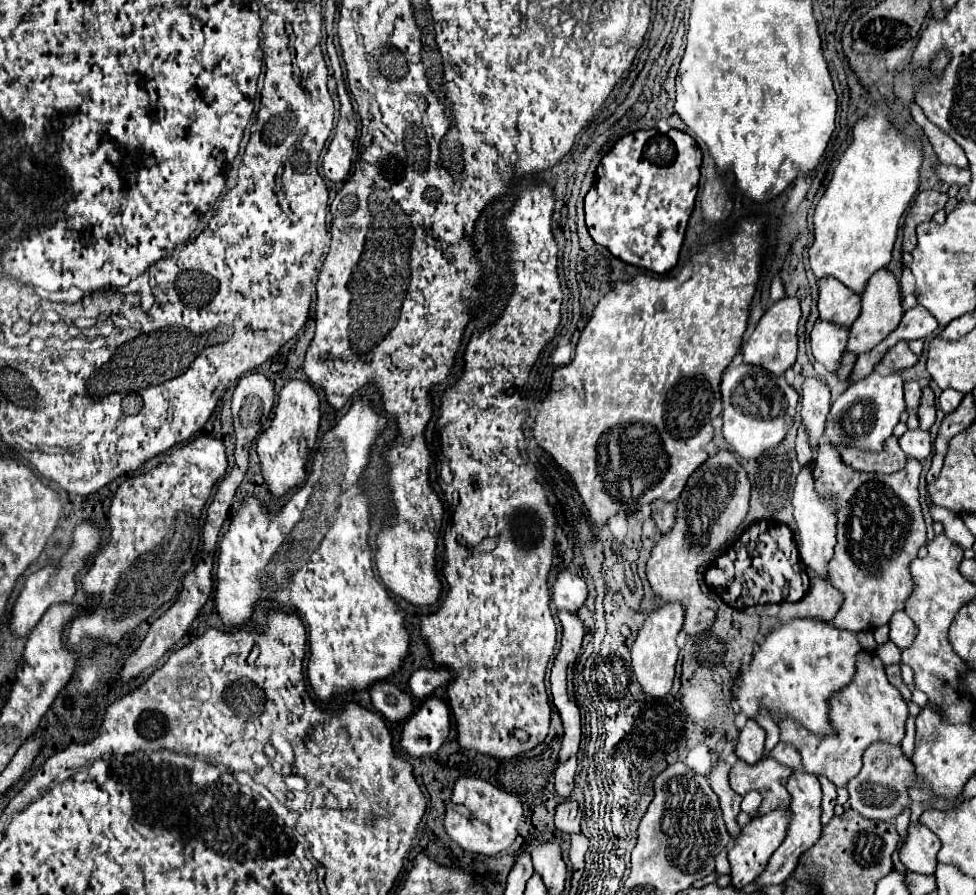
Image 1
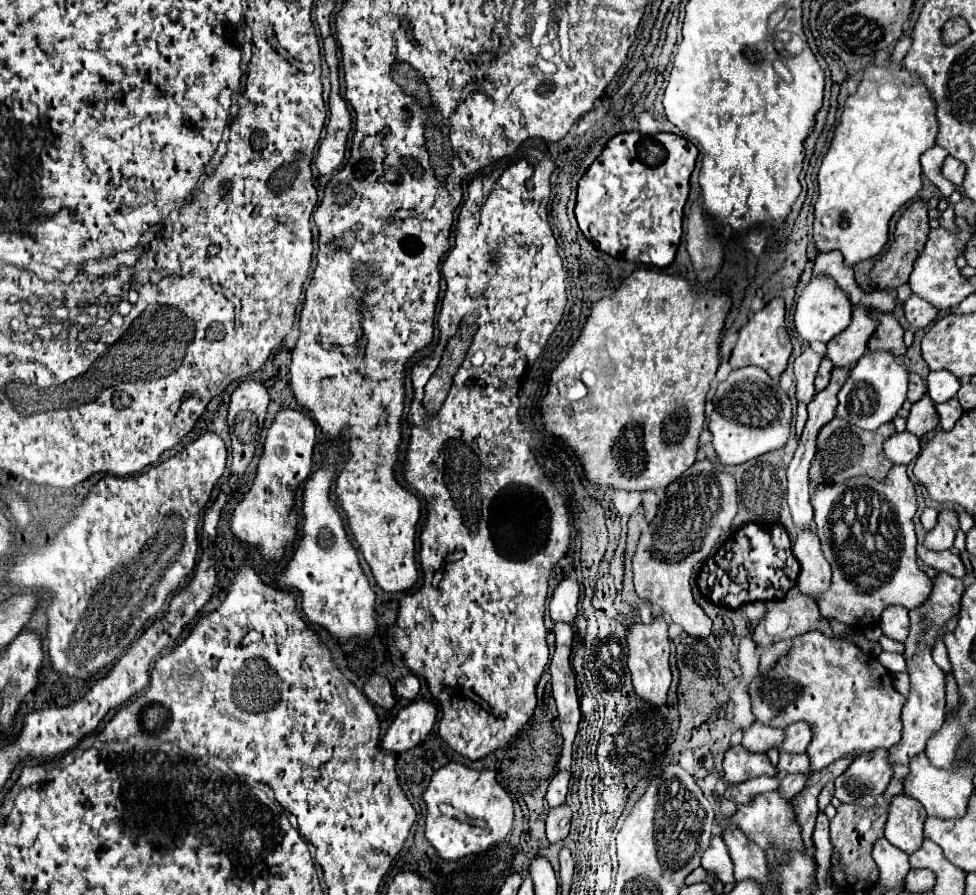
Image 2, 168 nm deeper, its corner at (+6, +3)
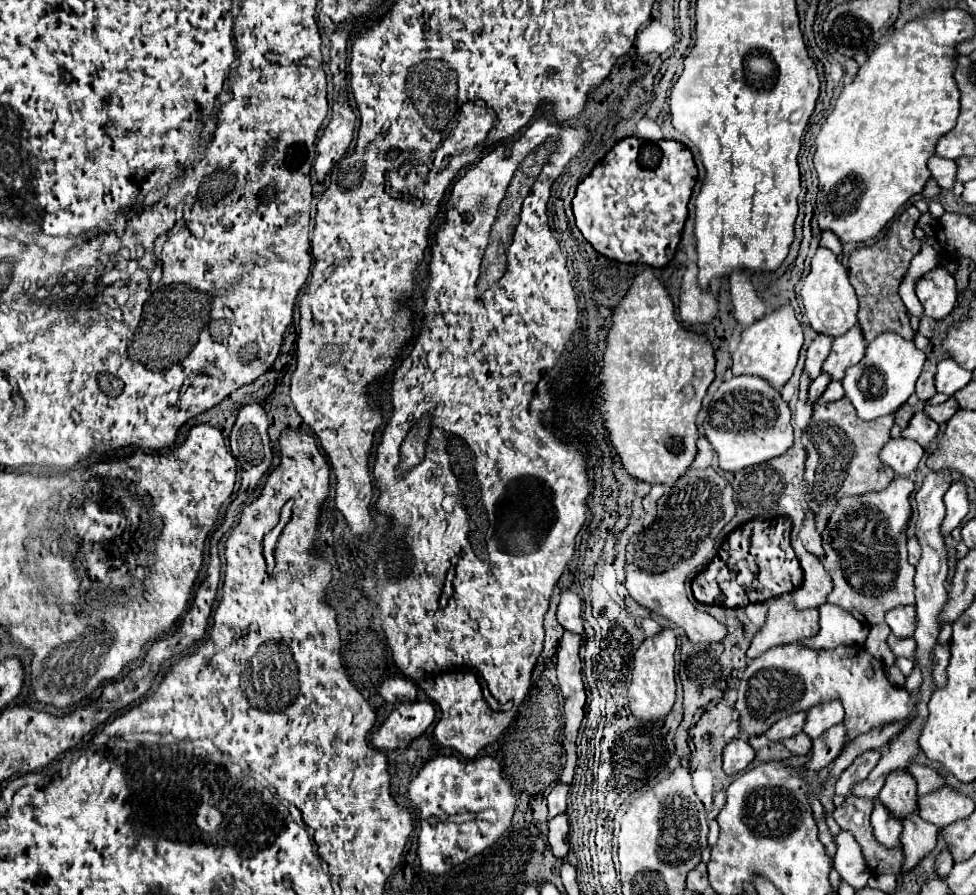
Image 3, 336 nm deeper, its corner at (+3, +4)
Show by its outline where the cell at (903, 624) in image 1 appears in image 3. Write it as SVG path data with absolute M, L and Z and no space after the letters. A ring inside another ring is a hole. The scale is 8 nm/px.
M896 606L886 614L886 622L898 638L914 636L916 630L916 608L914 606Z

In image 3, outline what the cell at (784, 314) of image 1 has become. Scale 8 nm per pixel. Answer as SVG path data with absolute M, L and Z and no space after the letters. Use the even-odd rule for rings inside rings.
M790 306L776 308L774 312L766 314L764 318L760 318L758 322L754 322L752 326L742 330L740 344L732 352L732 374L734 376L740 376L740 374L760 376L766 382L770 382L772 388L780 390L792 376L802 342L804 342L802 324L796 318L794 310Z

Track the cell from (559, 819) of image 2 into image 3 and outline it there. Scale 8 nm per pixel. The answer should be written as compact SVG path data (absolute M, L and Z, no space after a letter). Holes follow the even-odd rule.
M566 814L552 818L548 822L548 826L550 826L550 834L548 834L550 850L556 858L560 858L564 862L568 856L568 818L566 818Z

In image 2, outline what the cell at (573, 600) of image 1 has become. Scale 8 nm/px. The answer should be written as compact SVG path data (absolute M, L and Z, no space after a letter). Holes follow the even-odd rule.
M565 577L559 581L559 585L553 591L553 597L549 601L549 613L553 621L565 621L573 623L577 615L577 603L579 603L579 583Z

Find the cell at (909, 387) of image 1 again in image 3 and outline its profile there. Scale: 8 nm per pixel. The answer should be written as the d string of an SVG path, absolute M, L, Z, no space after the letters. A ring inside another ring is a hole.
M926 366L922 376L918 378L918 384L916 384L916 394L922 402L928 402L934 394L936 394L936 386L934 386L934 366Z

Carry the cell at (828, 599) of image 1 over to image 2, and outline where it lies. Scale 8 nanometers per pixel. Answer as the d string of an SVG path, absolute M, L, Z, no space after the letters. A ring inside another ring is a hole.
M791 589L781 601L765 601L767 605L767 615L763 617L763 621L755 627L755 643L757 645L773 645L781 639L793 639L799 637L807 631L821 631L827 637L833 637L831 625L825 617L821 617L819 613L819 603L815 597L805 597L805 593L799 593L799 589Z

